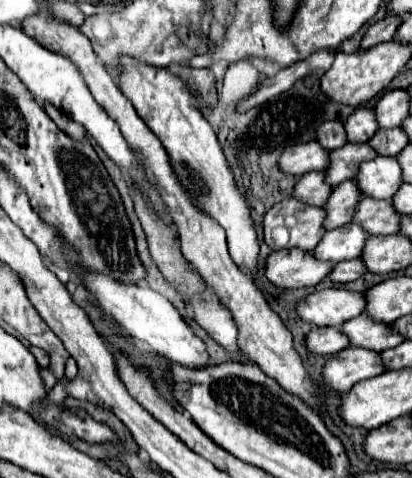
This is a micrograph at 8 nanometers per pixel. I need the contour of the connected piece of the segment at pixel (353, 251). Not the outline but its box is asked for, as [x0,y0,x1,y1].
[312,224,368,262]

